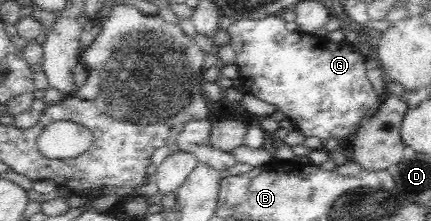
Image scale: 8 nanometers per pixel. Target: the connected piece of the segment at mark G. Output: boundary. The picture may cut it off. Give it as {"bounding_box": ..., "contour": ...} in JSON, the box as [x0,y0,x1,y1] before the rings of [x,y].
{"bounding_box":[227,16,382,143],"contour":[[[269,16],[258,20],[235,20],[227,28],[231,38],[230,44],[235,52],[235,64],[240,74],[238,78],[244,90],[286,114],[293,122],[294,128],[305,138],[316,136],[324,143],[333,136],[339,142],[346,140],[382,103],[382,97],[374,91],[366,77],[364,64],[367,58],[360,53],[357,46],[349,44],[346,40],[336,43],[325,35],[312,35],[300,30],[292,33],[286,29],[286,23],[282,16]]]}

